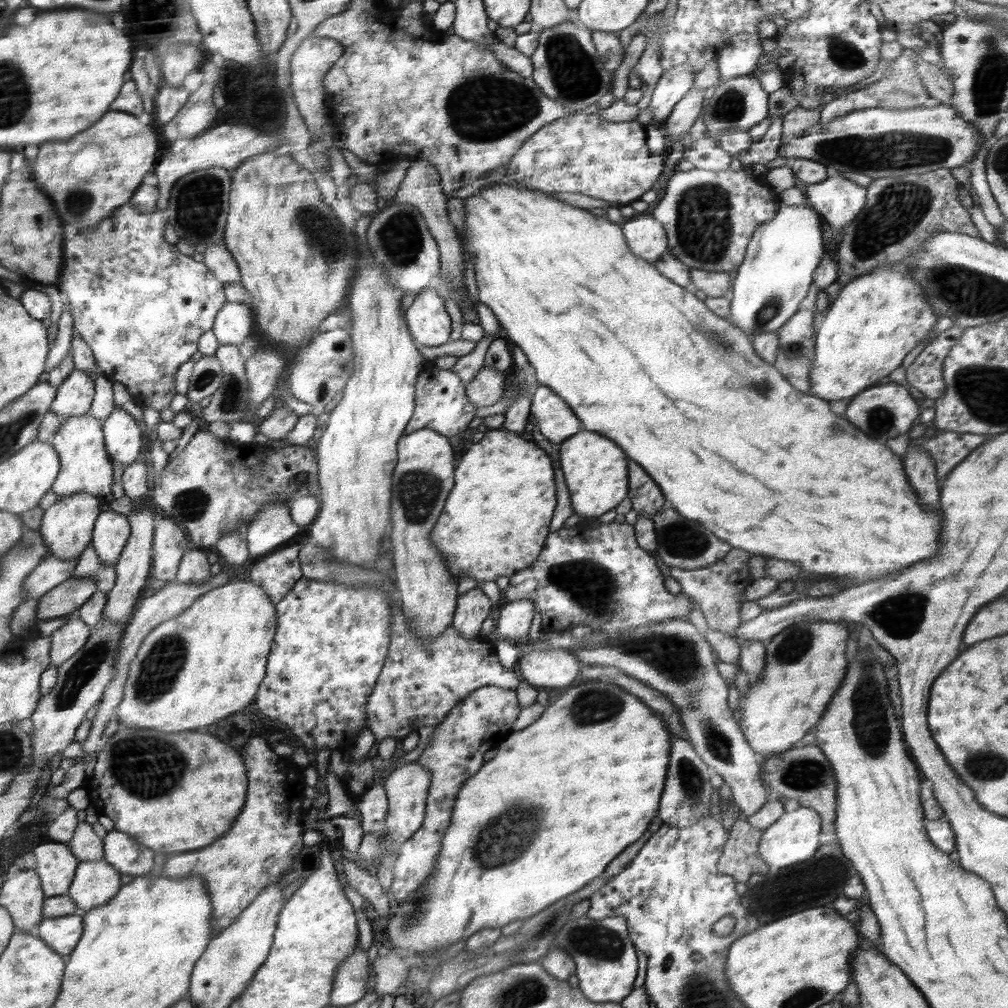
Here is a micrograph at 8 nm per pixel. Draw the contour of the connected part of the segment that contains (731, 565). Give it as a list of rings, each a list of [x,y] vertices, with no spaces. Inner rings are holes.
[[[732,548],[726,557],[710,566],[696,570],[669,567],[667,574],[680,583],[682,593],[694,598],[711,629],[731,634],[741,625],[740,597],[746,591],[746,587],[754,581],[748,564],[750,556],[751,553]]]

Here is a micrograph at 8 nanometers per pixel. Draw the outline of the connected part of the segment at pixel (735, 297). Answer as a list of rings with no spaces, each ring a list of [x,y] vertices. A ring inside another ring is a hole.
[[[804,202],[794,206],[780,204],[776,217],[756,228],[748,252],[736,272],[730,290],[729,320],[742,332],[760,334],[777,331],[796,314],[812,282],[812,272],[821,264],[822,236],[816,212]]]

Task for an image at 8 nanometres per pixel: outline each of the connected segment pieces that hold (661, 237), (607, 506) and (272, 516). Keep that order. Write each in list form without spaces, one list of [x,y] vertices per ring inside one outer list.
[[[635,214],[621,227],[630,250],[648,262],[655,263],[669,251],[668,232],[652,214]]]
[[[581,430],[560,444],[560,463],[576,518],[602,517],[629,495],[629,458],[613,439]]]
[[[271,502],[257,515],[258,522],[248,528],[246,536],[249,559],[264,557],[279,546],[285,546],[299,532],[298,525],[290,519],[288,504]]]

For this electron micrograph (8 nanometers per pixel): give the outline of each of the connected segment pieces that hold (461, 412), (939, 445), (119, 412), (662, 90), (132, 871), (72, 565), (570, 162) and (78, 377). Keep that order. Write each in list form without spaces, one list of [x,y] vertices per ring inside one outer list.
[[[437,366],[428,369],[428,375],[424,372],[418,374],[416,384],[416,412],[409,422],[407,432],[429,428],[438,431],[447,437],[455,436],[458,432],[466,430],[470,420],[476,414],[476,405],[470,404],[464,396],[464,384],[460,382],[460,377],[451,369],[443,370]]]
[[[940,431],[936,437],[927,440],[920,447],[937,462],[937,478],[942,484],[948,474],[986,439],[990,439],[990,435]]]
[[[116,405],[105,424],[106,444],[112,460],[124,462],[124,468],[135,466],[142,453],[145,425],[128,410]]]
[[[687,65],[675,67],[661,75],[653,86],[654,92],[649,105],[652,110],[652,125],[661,126],[669,118],[674,105],[693,87],[694,77]]]
[[[117,828],[105,836],[106,860],[118,867],[127,879],[150,874],[156,864],[156,852],[144,846],[132,833]]]
[[[54,556],[42,562],[24,585],[28,600],[40,600],[48,592],[70,580],[77,572],[78,564],[79,560],[61,560]]]
[[[570,114],[546,125],[546,130],[538,130],[517,150],[513,160],[508,162],[505,178],[516,181],[523,186],[542,192],[578,192],[590,198],[600,198],[606,202],[616,202],[619,206],[629,204],[632,200],[640,199],[648,192],[654,180],[662,174],[664,156],[656,156],[646,146],[646,132],[642,124],[636,120],[626,122],[608,122],[600,118],[600,114]]]
[[[76,369],[60,387],[58,397],[52,405],[52,411],[66,418],[84,415],[93,409],[96,397],[96,376],[88,371]]]

